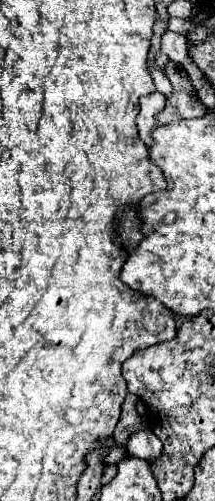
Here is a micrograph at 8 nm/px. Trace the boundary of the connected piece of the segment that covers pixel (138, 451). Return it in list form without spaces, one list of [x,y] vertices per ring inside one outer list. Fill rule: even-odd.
[[[145,428],[145,430],[131,434],[131,438],[127,442],[127,452],[129,452],[129,456],[135,456],[135,458],[157,460],[163,456],[163,444],[149,428]]]

